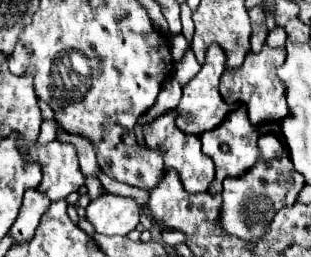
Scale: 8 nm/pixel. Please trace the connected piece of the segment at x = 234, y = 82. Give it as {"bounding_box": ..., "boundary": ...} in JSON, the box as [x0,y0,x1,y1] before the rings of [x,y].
{"bounding_box":[220,46,290,126],"boundary":[[[266,46],[258,54],[248,52],[244,58],[244,64],[236,70],[224,72],[224,76],[220,80],[220,94],[226,100],[226,104],[234,104],[234,102],[244,104],[248,110],[248,118],[254,126],[278,122],[278,120],[290,116],[290,108],[288,108],[286,96],[284,96],[284,88],[282,88],[282,82],[276,74],[276,70],[284,64],[284,58],[286,58],[284,48]]]}

